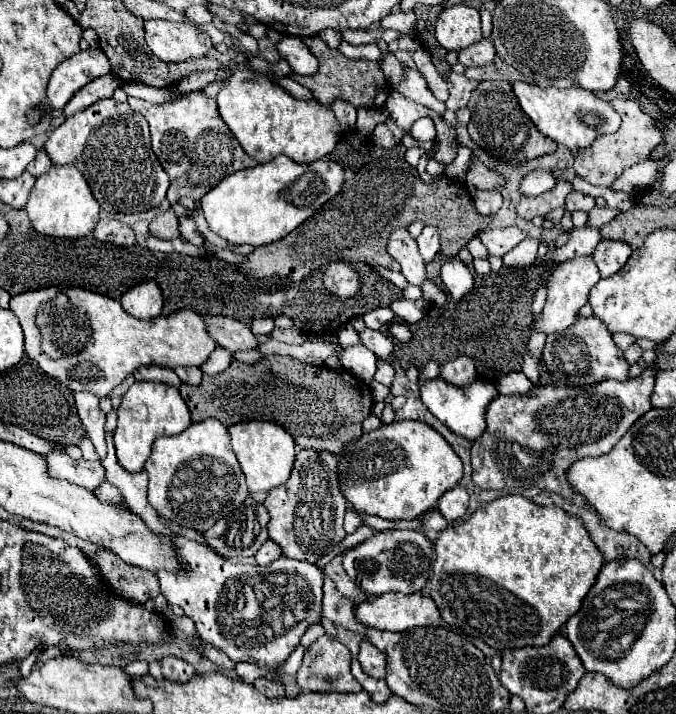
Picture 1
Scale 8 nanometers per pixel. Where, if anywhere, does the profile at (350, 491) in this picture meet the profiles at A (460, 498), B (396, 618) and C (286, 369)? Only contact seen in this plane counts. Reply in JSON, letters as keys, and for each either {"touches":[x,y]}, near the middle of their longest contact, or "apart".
{"A":{"touches":[444,492]},"B":"apart","C":{"touches":[348,442]}}

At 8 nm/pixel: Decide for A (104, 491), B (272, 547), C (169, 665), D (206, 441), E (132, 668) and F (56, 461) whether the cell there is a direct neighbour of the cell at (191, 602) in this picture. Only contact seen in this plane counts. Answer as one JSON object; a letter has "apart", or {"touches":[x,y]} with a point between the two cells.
{"A":{"touches":[118,491]},"B":{"touches":[270,562]},"C":"apart","D":{"touches":[147,493]},"E":"apart","F":{"touches":[103,470]}}

